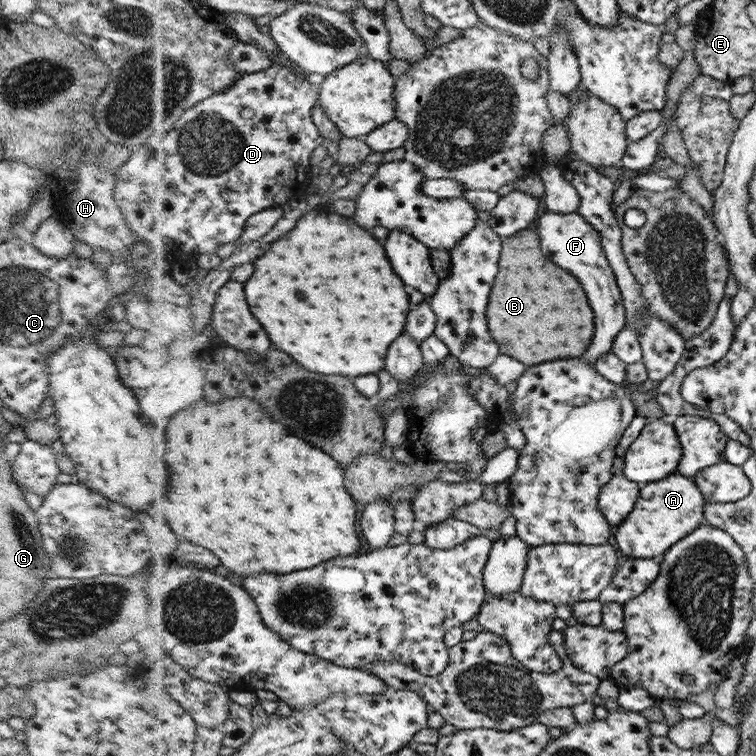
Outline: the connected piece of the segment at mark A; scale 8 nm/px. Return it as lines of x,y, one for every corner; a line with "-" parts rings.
674,473
660,482
646,484
642,488
642,500
638,499
634,512
630,512
630,520
626,518
626,522
616,526
616,546
630,559
661,559
674,544
680,542
700,526
702,518
705,517
702,516
705,514
704,499
704,494
697,487
697,483
692,482
692,478
690,480
684,478
680,473

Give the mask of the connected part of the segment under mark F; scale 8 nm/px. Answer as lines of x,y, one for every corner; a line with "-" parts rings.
580,212
544,213
538,218
536,232
541,239
541,248
550,252
550,260
554,264
562,264
568,272
574,272
582,284
586,284
586,292
590,292
590,304
594,304
594,316
598,316
598,332
594,334
594,344
590,344
590,352
584,354
584,361
591,365
602,355
613,350
617,336
626,326
624,298
620,286
617,285
616,274
605,255
601,243
601,233
594,230
593,225

